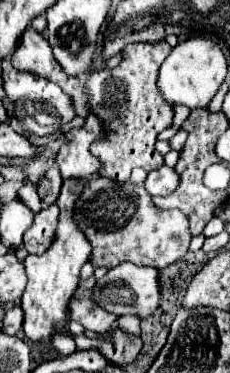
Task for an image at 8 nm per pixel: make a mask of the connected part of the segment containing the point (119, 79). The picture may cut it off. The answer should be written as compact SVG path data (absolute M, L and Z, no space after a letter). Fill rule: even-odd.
M164 42L128 44L120 66L112 70L98 70L88 76L84 84L84 88L88 88L88 108L92 108L92 114L102 120L106 130L104 138L90 146L90 152L102 162L102 176L116 182L126 182L136 166L150 166L152 172L164 164L164 158L156 152L154 142L156 136L172 124L174 112L172 106L160 96L156 80L160 64L168 54L170 46L166 44L164 48Z

